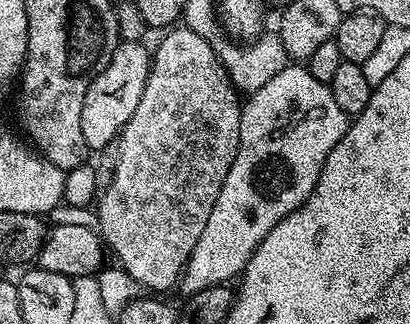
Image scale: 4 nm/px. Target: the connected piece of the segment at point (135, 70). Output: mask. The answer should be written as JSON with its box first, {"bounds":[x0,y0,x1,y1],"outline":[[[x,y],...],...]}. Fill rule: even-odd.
{"bounds":[81,40,152,150],"outline":[[[137,40],[122,41],[113,50],[109,66],[105,66],[105,70],[93,78],[81,106],[81,134],[85,134],[88,149],[96,150],[107,142],[113,142],[129,122],[133,110],[137,110],[137,102],[141,102],[141,94],[151,72],[152,53],[149,48],[147,52],[145,45]]]}

